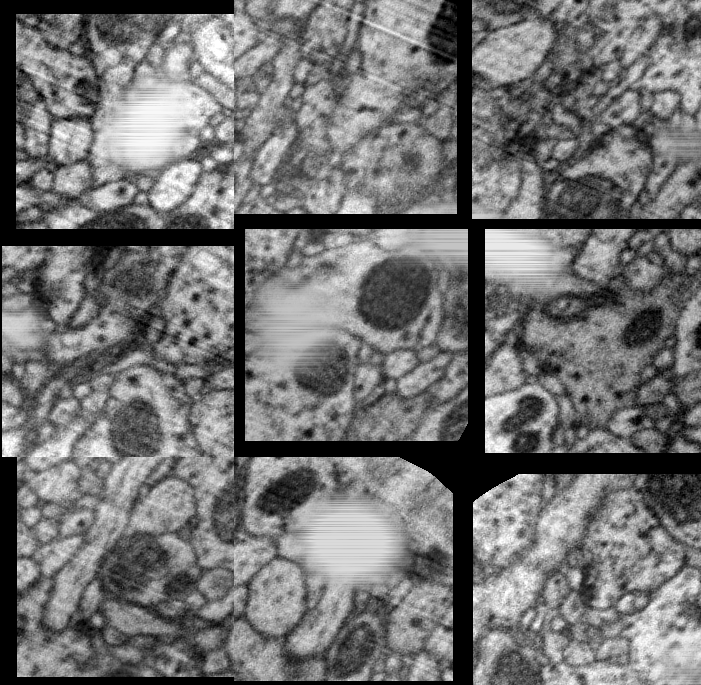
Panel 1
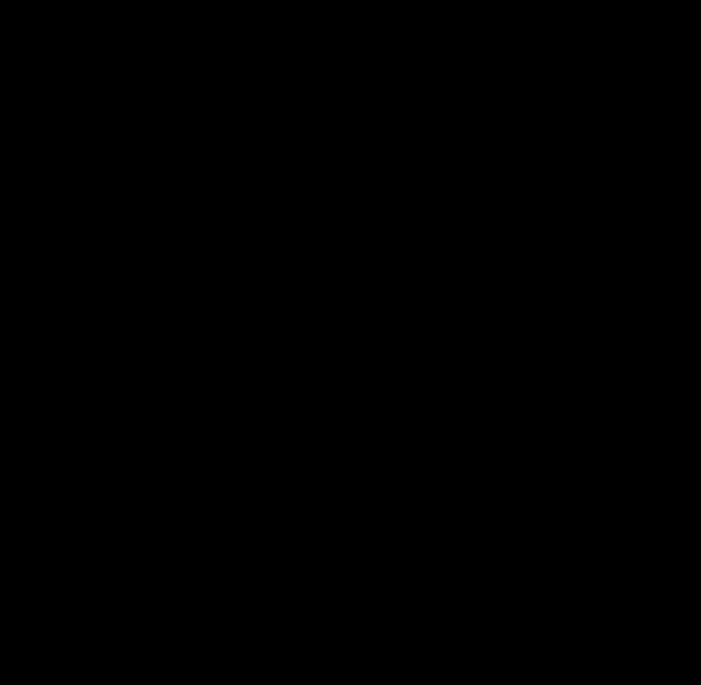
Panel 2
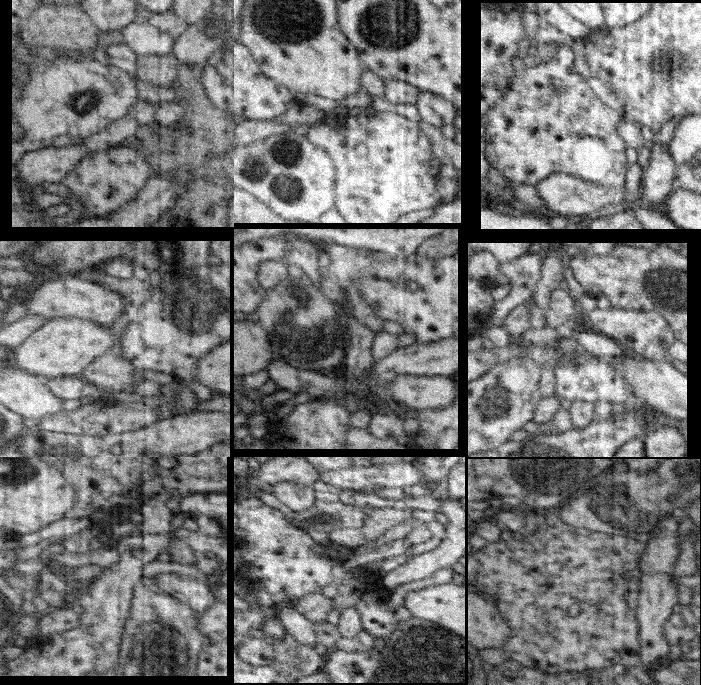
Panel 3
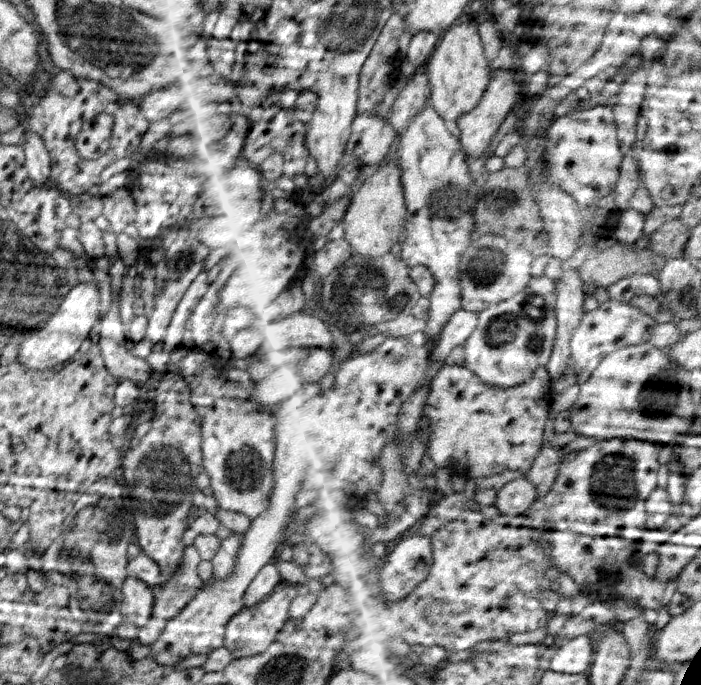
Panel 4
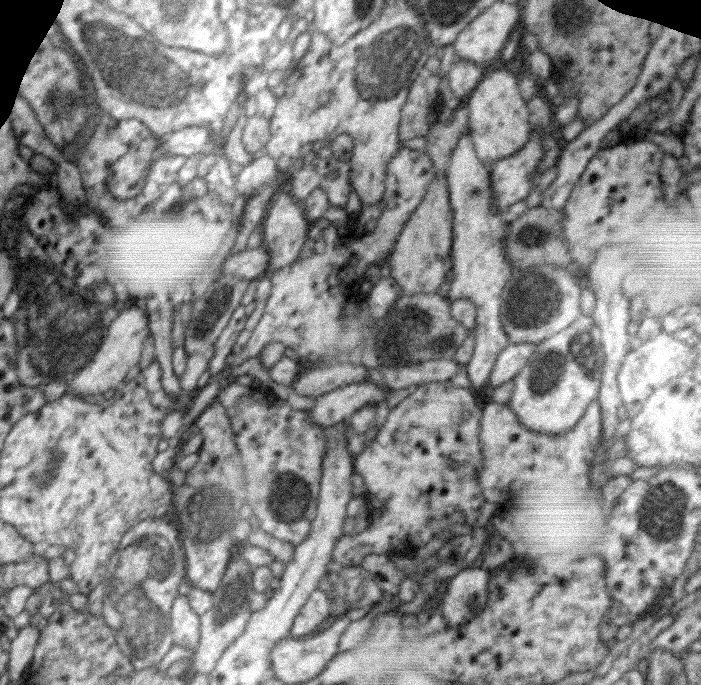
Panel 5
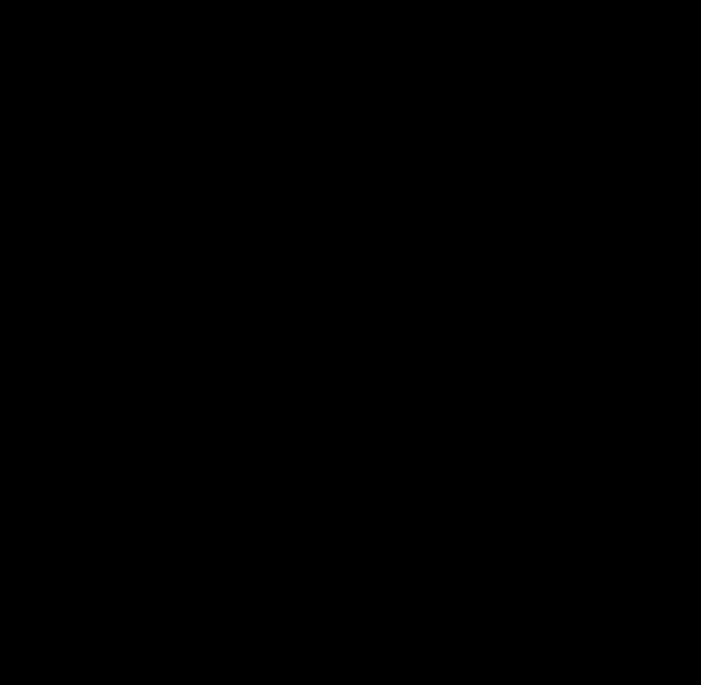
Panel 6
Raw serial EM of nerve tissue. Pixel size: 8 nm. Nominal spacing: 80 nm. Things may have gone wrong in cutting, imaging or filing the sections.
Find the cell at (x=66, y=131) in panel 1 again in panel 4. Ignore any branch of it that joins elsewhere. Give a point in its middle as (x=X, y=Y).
(x=136, y=608)

